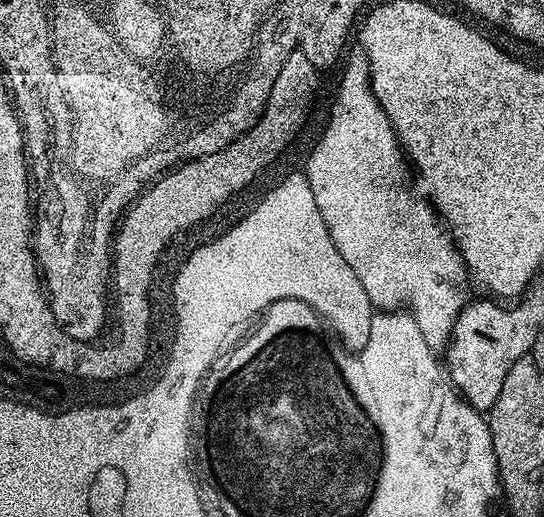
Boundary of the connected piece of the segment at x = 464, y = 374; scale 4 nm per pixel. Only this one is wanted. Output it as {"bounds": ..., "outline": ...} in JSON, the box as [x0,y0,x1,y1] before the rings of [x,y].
{"bounds":[445,298,528,401],"outline":[[[482,298],[477,303],[468,302],[455,318],[445,348],[445,375],[464,399],[496,401],[501,385],[505,382],[505,375],[512,369],[513,363],[528,354],[526,349],[513,351],[513,335],[525,335],[525,313],[517,313],[514,306],[510,309],[498,307],[503,305]]]}

